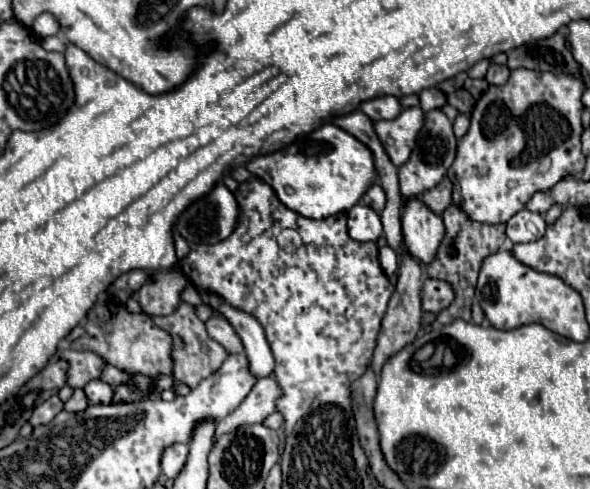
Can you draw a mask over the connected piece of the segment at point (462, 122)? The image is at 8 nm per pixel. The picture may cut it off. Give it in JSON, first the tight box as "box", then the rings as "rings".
{"box":[454,114,470,138],"rings":[[[458,114],[456,120],[454,120],[454,134],[456,134],[456,138],[462,138],[466,134],[468,126],[470,126],[470,116],[468,114]]]}

